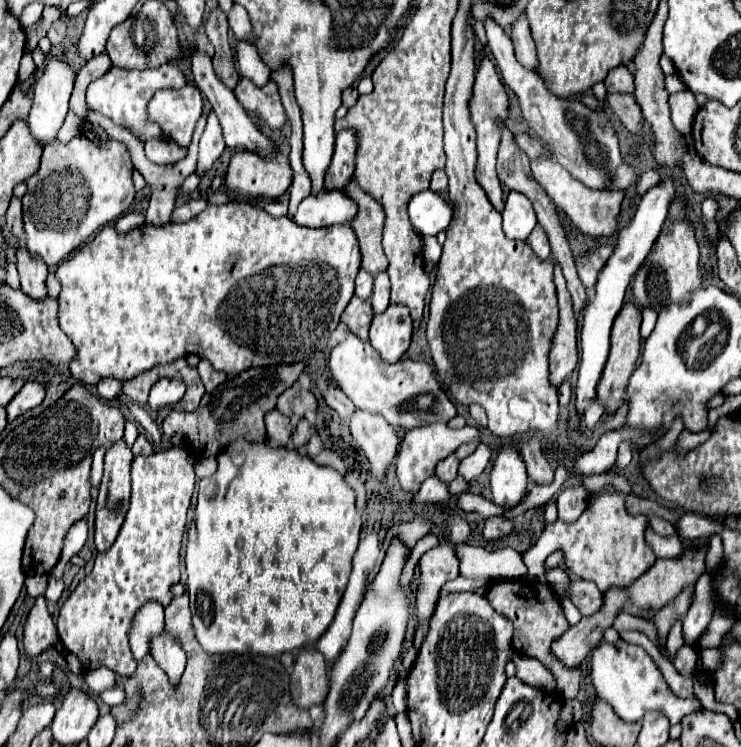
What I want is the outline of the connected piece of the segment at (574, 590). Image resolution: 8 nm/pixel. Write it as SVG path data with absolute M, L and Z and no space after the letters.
M570 580L566 590L582 616L592 616L602 604L602 594L594 582Z

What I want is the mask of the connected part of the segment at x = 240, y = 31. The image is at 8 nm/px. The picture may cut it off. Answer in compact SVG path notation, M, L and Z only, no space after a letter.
M234 4L234 6L232 6L232 10L228 12L228 22L230 22L232 32L234 32L236 38L240 38L240 40L244 40L244 38L250 34L250 30L252 30L248 12L246 12L246 8L240 6L240 4Z

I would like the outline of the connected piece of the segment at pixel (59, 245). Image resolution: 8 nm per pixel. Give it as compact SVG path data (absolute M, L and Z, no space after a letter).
M84 134L74 136L70 142L62 144L52 140L44 146L40 170L26 180L26 194L22 198L22 214L24 214L24 232L26 244L32 256L40 256L48 266L58 266L74 248L86 242L94 232L102 226L118 220L124 212L128 212L134 200L134 182L132 182L132 158L126 144L118 140L108 140L96 144L88 140Z

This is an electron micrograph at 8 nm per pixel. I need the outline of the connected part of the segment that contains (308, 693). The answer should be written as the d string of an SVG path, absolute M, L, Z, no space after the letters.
M302 648L292 670L292 700L300 708L322 704L328 694L328 664L316 648Z

